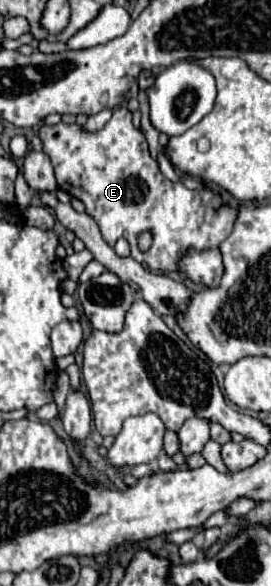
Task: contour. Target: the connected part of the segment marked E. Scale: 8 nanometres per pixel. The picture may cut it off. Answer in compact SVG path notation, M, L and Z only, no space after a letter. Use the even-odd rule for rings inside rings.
M116 107L112 119L104 125L100 131L86 131L78 123L58 123L58 125L42 125L36 133L42 141L44 153L52 159L56 183L58 189L66 191L68 195L80 199L86 205L86 213L98 223L102 237L110 247L124 237L130 243L132 257L138 263L146 263L152 271L178 271L180 261L188 255L190 249L194 251L206 251L216 249L232 231L234 219L238 217L238 209L230 203L226 203L218 193L204 189L186 189L182 183L172 183L166 179L158 167L158 163L152 159L148 151L146 137L140 129L134 129L132 125L132 113L126 107ZM150 229L154 233L154 245L148 253L140 253L138 249L138 233Z

